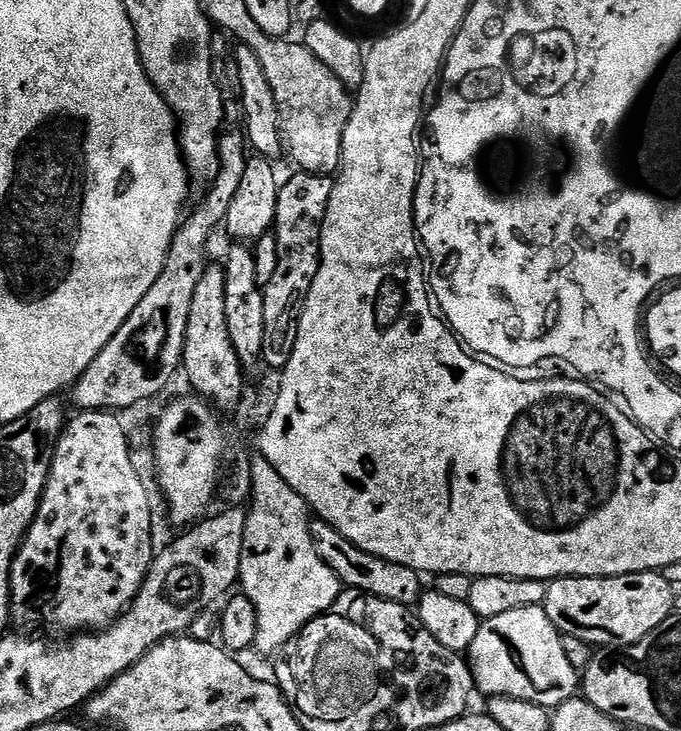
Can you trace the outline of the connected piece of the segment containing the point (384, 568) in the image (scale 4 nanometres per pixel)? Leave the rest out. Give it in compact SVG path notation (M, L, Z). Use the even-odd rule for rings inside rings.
M316 518L310 523L310 534L314 542L314 550L318 550L318 558L334 570L334 574L340 579L341 585L357 588L360 592L365 592L378 598L386 598L390 602L398 602L402 606L412 608L420 603L420 593L422 591L421 573L410 570L410 566L398 566L398 562L386 562L374 554L366 554L354 546L334 526L330 526L326 521Z

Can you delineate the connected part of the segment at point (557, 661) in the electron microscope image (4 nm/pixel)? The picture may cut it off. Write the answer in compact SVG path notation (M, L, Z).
M539 604L481 620L466 659L472 669L475 691L484 692L485 697L518 698L522 702L534 702L534 706L555 710L562 702L573 699L582 684L581 673L570 666L562 650L562 633Z

